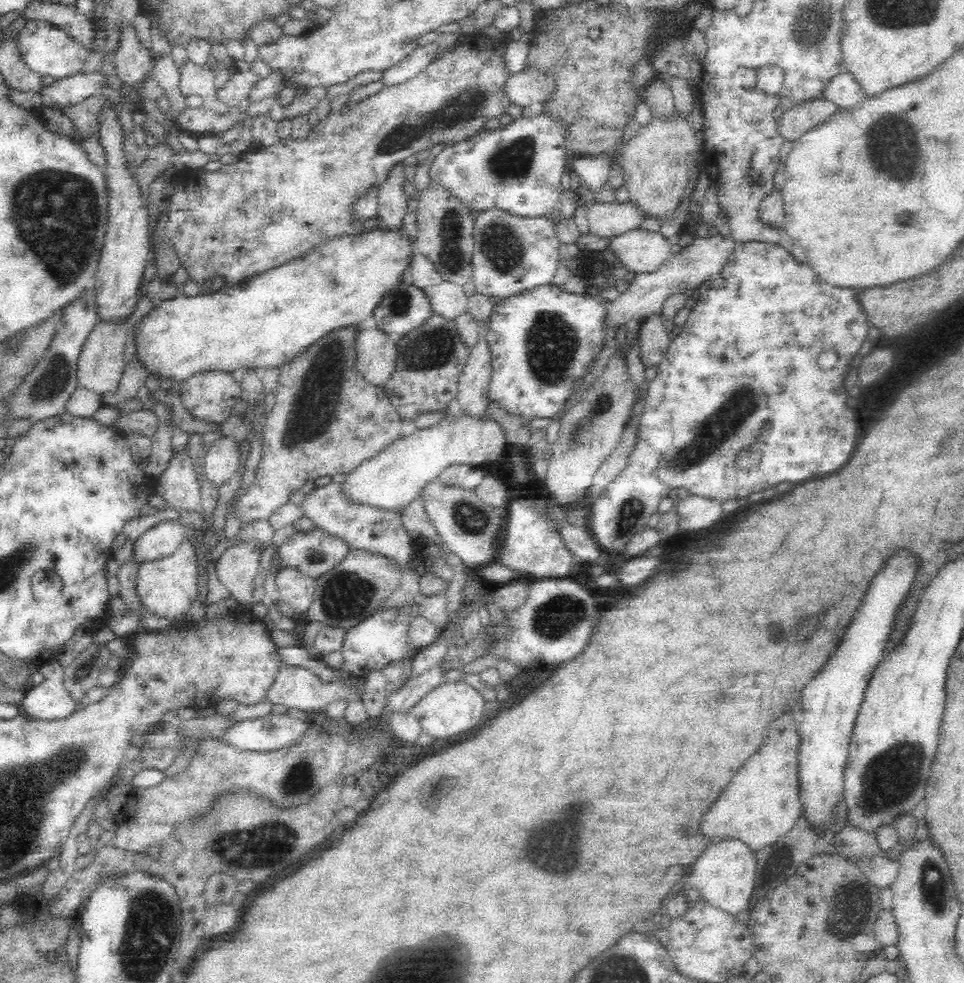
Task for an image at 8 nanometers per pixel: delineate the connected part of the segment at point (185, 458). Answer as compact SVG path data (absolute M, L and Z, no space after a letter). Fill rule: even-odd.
M188 454L174 456L166 472L156 482L155 494L164 500L164 506L178 512L200 511L200 488L197 464Z

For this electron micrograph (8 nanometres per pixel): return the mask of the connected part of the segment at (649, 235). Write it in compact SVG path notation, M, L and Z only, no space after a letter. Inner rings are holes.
M634 229L610 238L608 247L635 274L652 272L672 255L671 243L662 232Z

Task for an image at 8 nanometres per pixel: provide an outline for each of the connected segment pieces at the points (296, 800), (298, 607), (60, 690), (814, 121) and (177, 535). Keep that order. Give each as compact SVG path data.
M309 725L292 744L280 746L268 751L240 751L230 748L214 738L200 739L199 747L193 754L191 766L177 776L165 777L155 787L133 787L133 793L124 810L116 817L112 842L123 853L140 853L148 845L158 845L172 826L186 814L205 808L205 802L214 792L224 788L232 788L234 784L251 785L259 792L268 792L276 804L300 804L300 800L309 800L344 764L344 752L349 728L336 728L336 732L327 732L322 725Z
M281 567L276 575L279 601L286 603L298 614L307 612L315 595L315 579L296 568Z
M57 659L45 662L38 668L45 680L25 693L21 708L31 718L55 721L76 714L87 705L85 699L76 700L64 686L63 672Z
M824 98L798 103L790 110L784 111L781 119L774 123L774 127L780 131L785 140L793 141L811 128L824 123L839 108L835 102Z
M176 520L158 522L136 538L132 551L125 559L139 565L146 561L160 560L165 556L170 556L180 544L182 534L186 530L186 527Z

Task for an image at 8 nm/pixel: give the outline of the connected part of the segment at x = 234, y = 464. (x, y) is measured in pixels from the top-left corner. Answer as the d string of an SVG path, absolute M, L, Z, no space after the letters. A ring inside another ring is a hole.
M222 435L206 449L201 472L220 487L234 477L241 467L239 442L234 436Z

